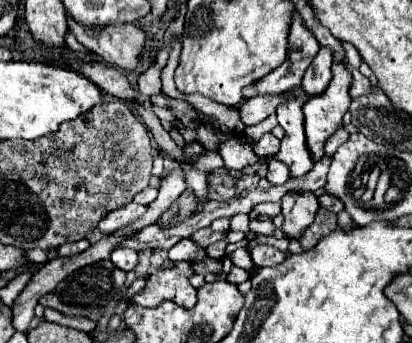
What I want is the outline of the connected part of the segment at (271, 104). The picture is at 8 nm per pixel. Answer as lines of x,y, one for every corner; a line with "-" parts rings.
281,93
279,97
251,97
245,105
241,105
241,119
245,125
255,125
261,123
265,117
269,117
271,113
275,113
275,109
281,105
281,101
285,101
285,93

